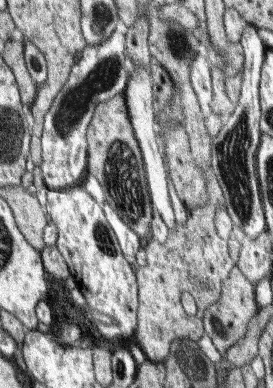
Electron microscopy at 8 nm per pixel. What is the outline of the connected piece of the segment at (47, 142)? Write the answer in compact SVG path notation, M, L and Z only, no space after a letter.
M114 33L101 44L88 46L79 56L78 63L71 67L70 78L59 90L49 110L45 114L41 137L41 173L49 190L60 190L82 185L89 174L87 169L88 142L86 131L99 102L115 97L125 91L128 71L132 61L126 55L125 35Z

